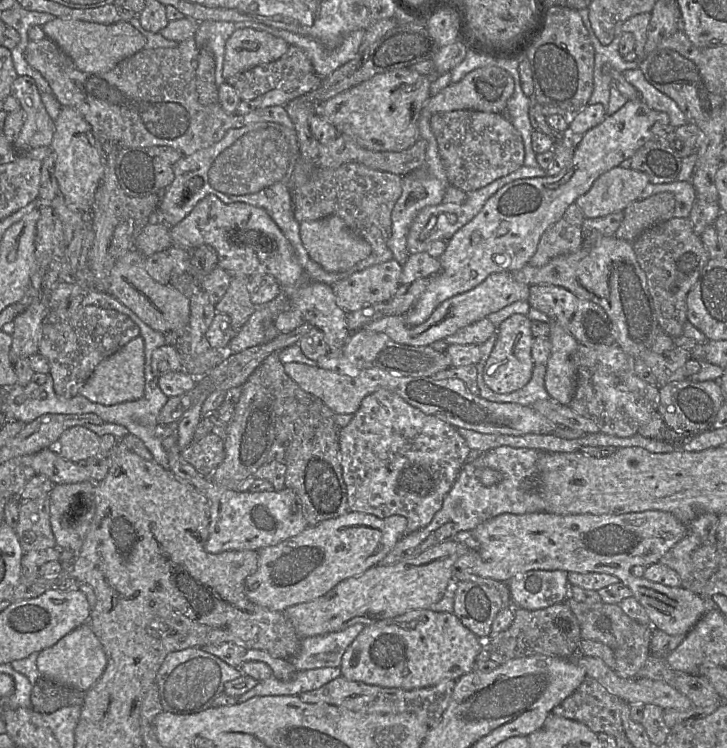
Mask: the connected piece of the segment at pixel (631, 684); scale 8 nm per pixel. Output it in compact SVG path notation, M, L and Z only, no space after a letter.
M576 654L569 659L582 666L586 676L598 681L611 694L629 705L655 704L662 709L676 710L686 710L693 706L688 697L665 682L648 678L619 677L603 660L596 657Z

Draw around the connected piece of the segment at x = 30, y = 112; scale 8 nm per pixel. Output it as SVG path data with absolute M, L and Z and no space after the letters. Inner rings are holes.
M18 76L11 85L10 95L19 101L25 120L13 147L25 153L37 147L50 147L55 121L47 113L41 100L41 92L29 76Z

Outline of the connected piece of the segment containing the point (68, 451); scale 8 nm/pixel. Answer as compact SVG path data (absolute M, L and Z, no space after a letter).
M74 426L62 433L55 449L64 459L79 463L97 454L100 438L84 426Z

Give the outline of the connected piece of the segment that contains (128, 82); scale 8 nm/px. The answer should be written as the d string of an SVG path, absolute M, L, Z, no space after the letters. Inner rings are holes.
M194 37L186 39L174 48L142 49L103 73L87 73L78 70L72 59L52 40L29 41L24 57L49 84L52 94L62 107L78 111L89 123L94 135L101 141L109 141L121 148L169 146L182 156L189 156L220 141L226 132L256 122L273 122L294 129L284 106L257 108L246 115L226 113L219 103L203 105L196 90L196 69L199 49Z

